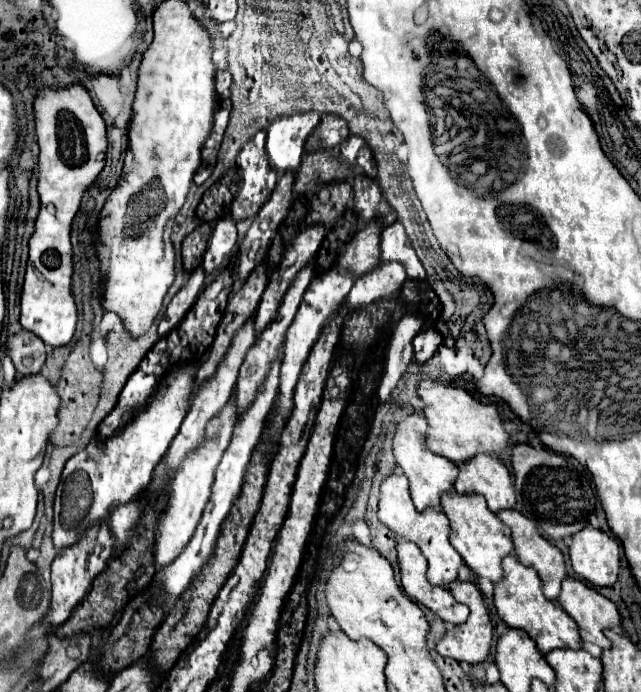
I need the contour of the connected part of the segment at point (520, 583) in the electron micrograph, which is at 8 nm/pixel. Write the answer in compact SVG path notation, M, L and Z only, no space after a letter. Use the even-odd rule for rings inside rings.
M508 556L508 560L504 560L504 584L500 584L500 588L494 588L494 604L500 618L510 628L524 630L536 642L544 656L556 648L582 648L578 624L564 612L564 608L560 608L560 604L548 600L542 594L542 580L536 570L526 568L514 556Z

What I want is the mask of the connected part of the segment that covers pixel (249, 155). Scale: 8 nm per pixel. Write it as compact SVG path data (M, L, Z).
M258 132L248 144L240 150L236 166L240 170L240 188L232 202L234 222L254 218L258 210L266 204L276 186L276 172L268 168L268 156L264 156L266 134Z

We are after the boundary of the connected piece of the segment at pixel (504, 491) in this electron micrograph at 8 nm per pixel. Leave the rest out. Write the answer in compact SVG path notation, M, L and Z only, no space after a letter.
M476 456L460 468L460 476L454 484L460 494L482 494L492 512L512 510L516 506L516 492L512 476L500 460L492 456Z

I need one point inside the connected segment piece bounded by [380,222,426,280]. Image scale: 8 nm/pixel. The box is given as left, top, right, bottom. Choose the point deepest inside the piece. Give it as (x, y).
(394, 244)

